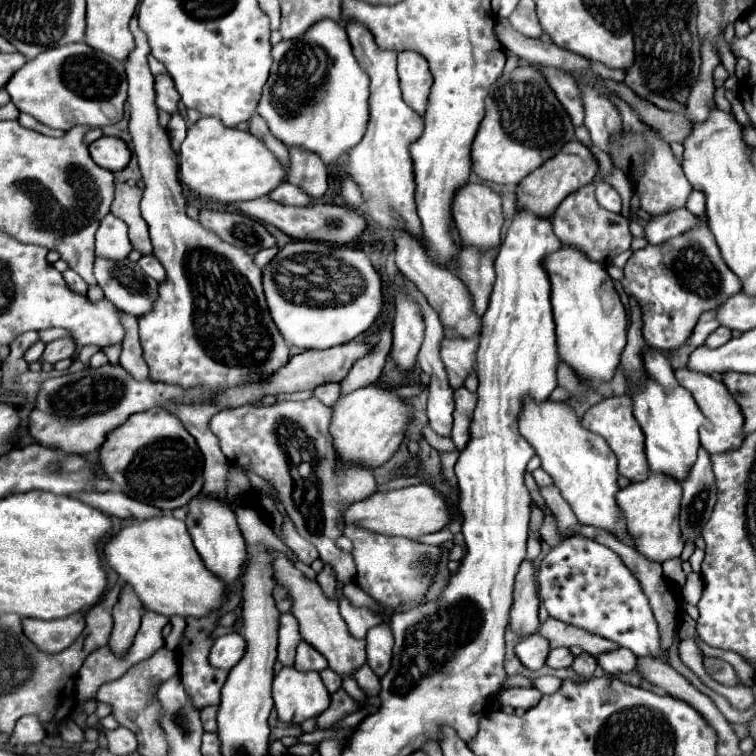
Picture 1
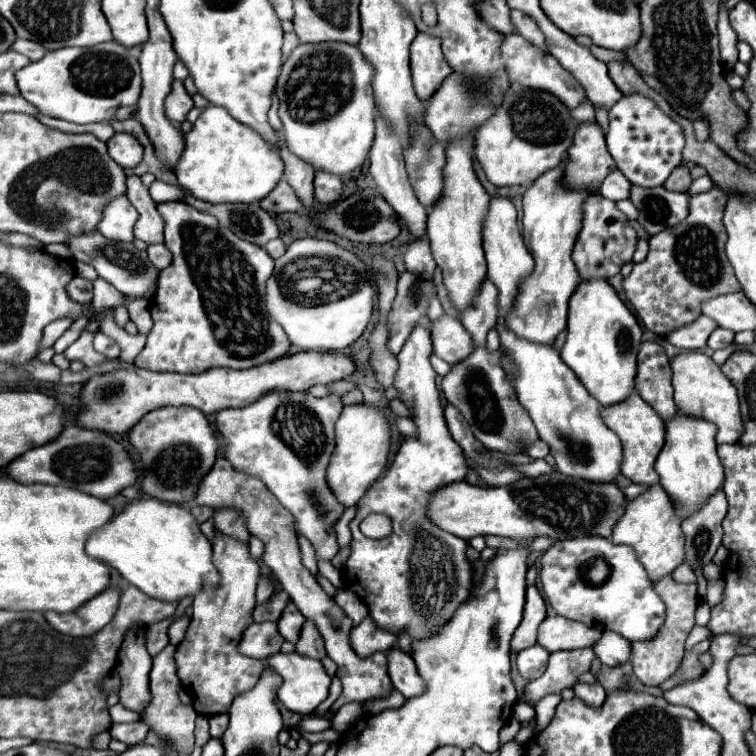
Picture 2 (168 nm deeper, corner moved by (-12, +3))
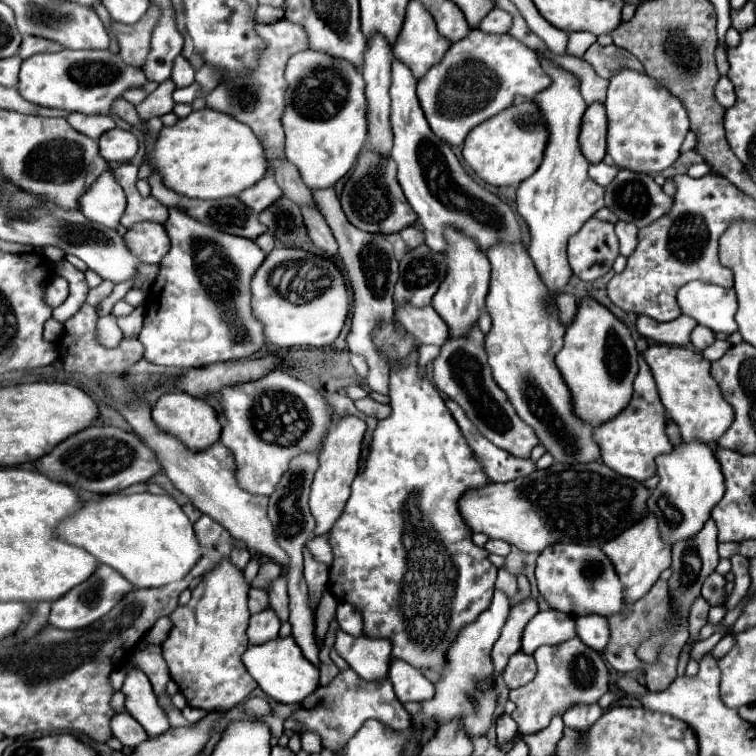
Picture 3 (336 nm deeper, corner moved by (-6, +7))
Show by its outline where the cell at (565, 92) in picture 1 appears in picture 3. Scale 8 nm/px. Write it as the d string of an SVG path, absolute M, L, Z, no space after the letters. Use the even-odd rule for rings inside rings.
M472 29L468 37L464 37L458 43L452 43L446 51L444 59L434 65L420 81L418 81L418 99L420 107L426 115L426 121L436 137L450 145L462 145L470 129L480 125L482 121L490 119L492 115L500 113L502 109L510 107L514 101L514 95L522 97L536 97L540 91L550 87L550 77L540 65L540 57L536 51L526 47L522 41L518 41L512 35L496 35L496 33L484 33L480 29Z

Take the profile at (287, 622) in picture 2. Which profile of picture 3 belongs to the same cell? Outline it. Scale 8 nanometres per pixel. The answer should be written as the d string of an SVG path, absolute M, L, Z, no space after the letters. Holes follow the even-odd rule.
M280 575L278 579L272 581L268 595L270 595L270 609L276 611L276 615L282 623L288 621L288 593L286 593L286 577L284 575Z

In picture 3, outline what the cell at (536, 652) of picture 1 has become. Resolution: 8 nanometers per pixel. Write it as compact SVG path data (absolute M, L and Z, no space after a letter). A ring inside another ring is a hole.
M524 651L514 653L502 673L502 677L510 689L526 685L528 681L534 679L534 675L536 675L536 661L532 655L528 655Z

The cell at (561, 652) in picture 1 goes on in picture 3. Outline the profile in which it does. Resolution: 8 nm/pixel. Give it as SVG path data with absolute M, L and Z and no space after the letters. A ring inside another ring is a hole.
M578 637L554 647L540 647L534 651L534 659L538 665L536 677L528 685L510 691L510 701L516 703L512 719L518 723L520 735L538 733L548 727L554 715L564 713L570 705L596 703L608 691L608 669L602 657L594 649L586 647Z

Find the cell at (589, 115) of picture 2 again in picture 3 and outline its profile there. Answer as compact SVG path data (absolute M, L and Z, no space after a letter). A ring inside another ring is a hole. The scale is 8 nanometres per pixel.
M494 7L486 17L484 21L480 23L478 29L486 31L486 33L508 33L512 27L512 15L508 11L502 11L498 7Z

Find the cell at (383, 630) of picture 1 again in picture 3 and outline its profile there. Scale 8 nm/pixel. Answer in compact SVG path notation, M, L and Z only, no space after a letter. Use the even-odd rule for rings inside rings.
M392 659L388 679L392 681L394 693L400 703L426 701L434 695L434 685L416 667L402 659Z

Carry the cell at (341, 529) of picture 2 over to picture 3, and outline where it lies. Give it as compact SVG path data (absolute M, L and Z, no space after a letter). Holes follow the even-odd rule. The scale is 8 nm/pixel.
M328 533L310 539L310 541L308 541L308 549L312 551L312 555L314 555L318 561L322 561L322 563L326 563L326 565L332 563L332 547L330 547L330 541L328 541Z

